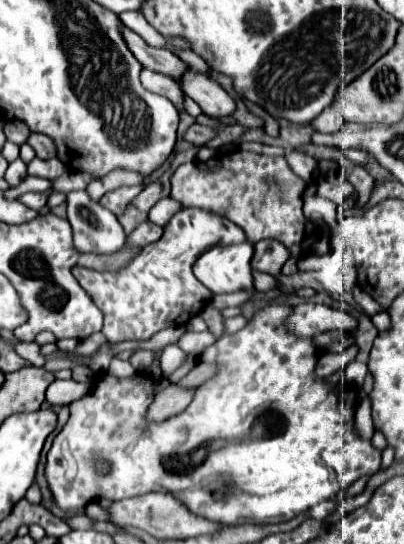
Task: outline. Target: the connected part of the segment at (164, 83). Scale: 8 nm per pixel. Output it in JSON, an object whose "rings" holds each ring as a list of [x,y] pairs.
{"rings":[[[142,68],[142,85],[148,89],[148,91],[154,91],[158,95],[164,95],[168,97],[176,107],[178,111],[182,109],[182,101],[184,101],[184,93],[180,87],[176,87],[176,83],[172,83],[172,79],[168,79],[166,75],[160,75],[156,71],[150,71],[150,69]]]}

